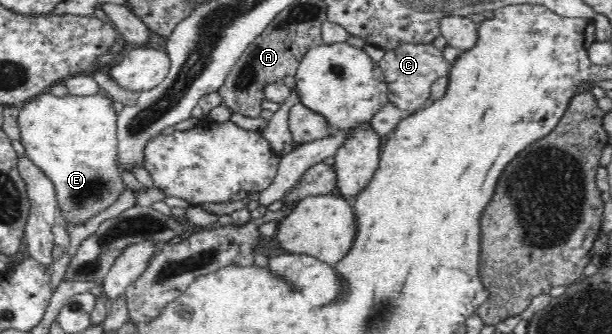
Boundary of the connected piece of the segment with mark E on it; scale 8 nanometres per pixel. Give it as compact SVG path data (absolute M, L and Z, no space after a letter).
M46 92L18 107L18 140L29 160L53 183L57 222L64 226L85 224L126 190L117 164L116 118L112 101L102 95L58 98Z

